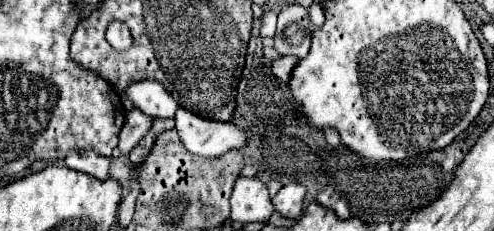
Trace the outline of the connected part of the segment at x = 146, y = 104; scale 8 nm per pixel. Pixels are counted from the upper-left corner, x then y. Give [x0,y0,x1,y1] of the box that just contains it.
[123,81,179,119]

